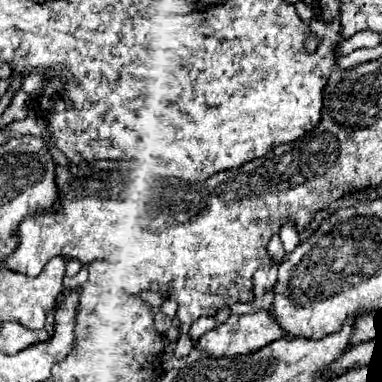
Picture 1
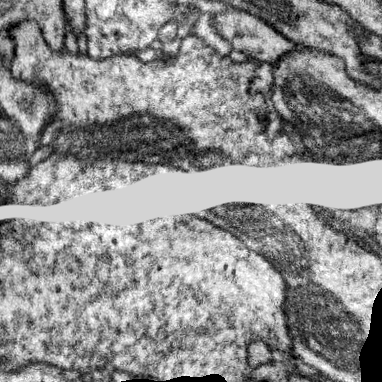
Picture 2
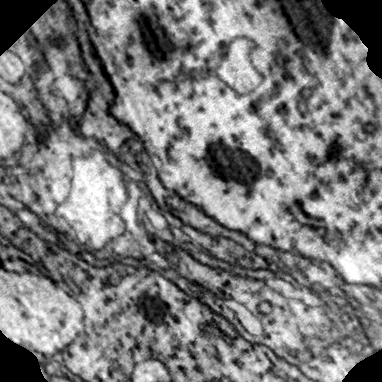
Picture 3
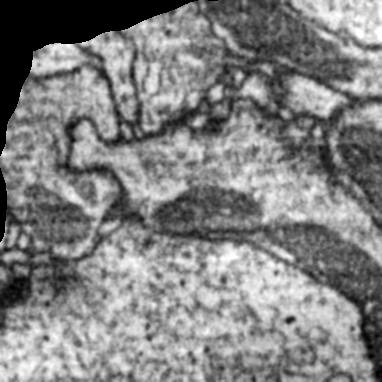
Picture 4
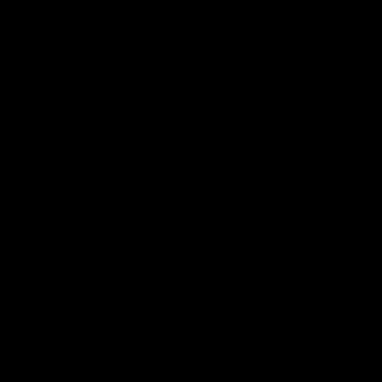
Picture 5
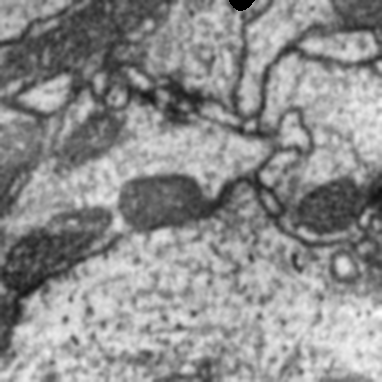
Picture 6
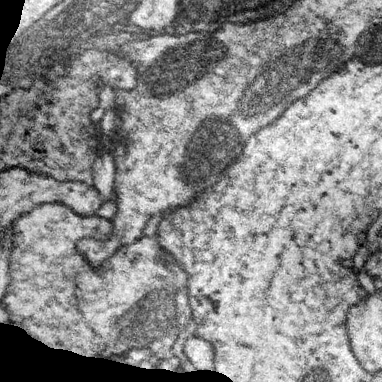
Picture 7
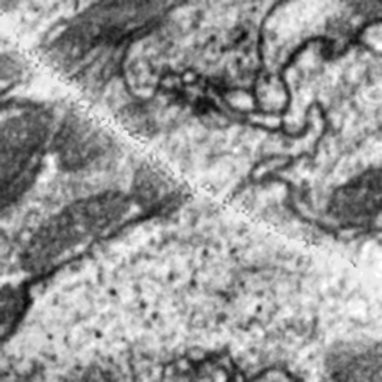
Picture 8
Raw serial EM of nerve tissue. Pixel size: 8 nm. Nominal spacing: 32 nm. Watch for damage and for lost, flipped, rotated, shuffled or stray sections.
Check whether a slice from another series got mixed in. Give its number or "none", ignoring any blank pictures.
3

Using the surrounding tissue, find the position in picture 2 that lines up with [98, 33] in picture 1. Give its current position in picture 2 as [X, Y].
[51, 316]

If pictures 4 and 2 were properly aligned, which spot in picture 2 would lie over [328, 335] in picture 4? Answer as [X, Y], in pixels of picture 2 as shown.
[252, 301]

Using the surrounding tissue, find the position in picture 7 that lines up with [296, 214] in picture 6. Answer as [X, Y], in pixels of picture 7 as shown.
[167, 288]

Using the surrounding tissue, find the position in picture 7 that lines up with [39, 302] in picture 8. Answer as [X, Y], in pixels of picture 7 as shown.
[366, 70]

